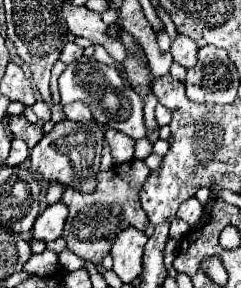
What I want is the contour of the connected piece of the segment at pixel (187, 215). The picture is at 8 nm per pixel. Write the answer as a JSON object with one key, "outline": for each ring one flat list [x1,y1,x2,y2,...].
{"outline":[[196,197,184,201,180,205,180,209,178,209,178,217,182,221,186,221,190,227,196,227,200,223,200,219,202,219,202,205,200,205,200,201]]}

